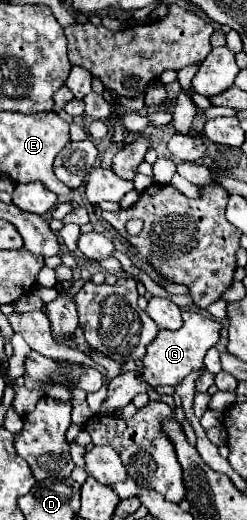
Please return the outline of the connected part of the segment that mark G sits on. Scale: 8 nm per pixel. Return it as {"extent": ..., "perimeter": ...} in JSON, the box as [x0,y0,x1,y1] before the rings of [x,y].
{"extent":[143,309,221,387],"perimeter":[[[185,309],[183,311],[183,327],[179,331],[159,331],[155,341],[147,347],[147,355],[143,357],[143,379],[151,387],[165,387],[171,385],[175,387],[181,383],[191,371],[199,371],[203,367],[203,355],[209,347],[213,347],[219,341],[219,331],[221,323],[195,311],[195,309]]]}

